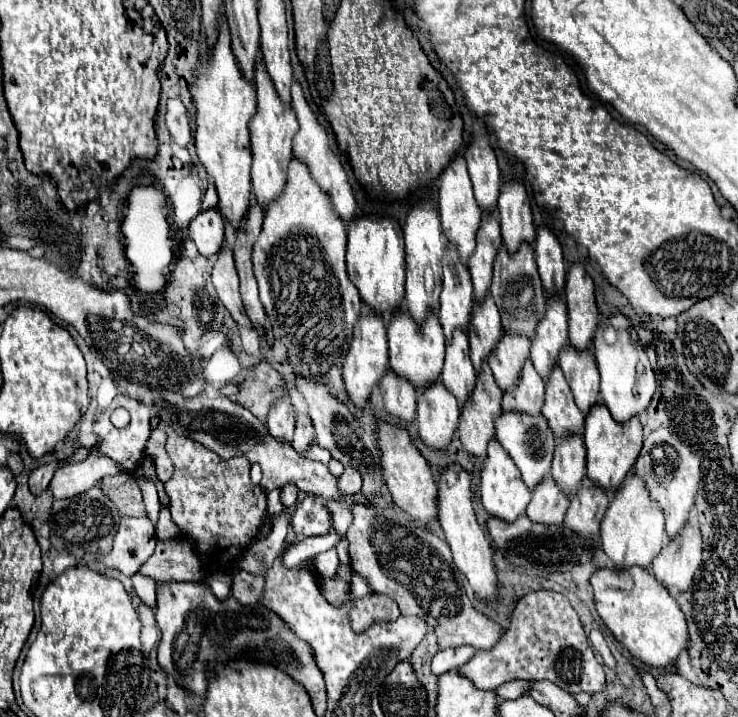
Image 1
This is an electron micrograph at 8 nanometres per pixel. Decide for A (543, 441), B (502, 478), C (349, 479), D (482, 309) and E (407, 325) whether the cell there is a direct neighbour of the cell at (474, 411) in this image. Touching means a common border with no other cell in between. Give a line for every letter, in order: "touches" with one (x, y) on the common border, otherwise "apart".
A: touches (494, 424)
B: touches (486, 449)
C: apart
D: touches (481, 368)
E: apart

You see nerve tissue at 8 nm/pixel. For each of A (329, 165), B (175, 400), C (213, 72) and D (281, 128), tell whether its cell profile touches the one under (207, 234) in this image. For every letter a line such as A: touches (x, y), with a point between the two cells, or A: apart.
A: apart
B: apart
C: touches (220, 214)
D: apart

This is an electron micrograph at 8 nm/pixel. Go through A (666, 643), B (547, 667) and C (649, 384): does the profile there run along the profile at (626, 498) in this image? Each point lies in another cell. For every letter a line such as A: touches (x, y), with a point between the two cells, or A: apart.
A: touches (630, 567)
B: apart
C: apart

